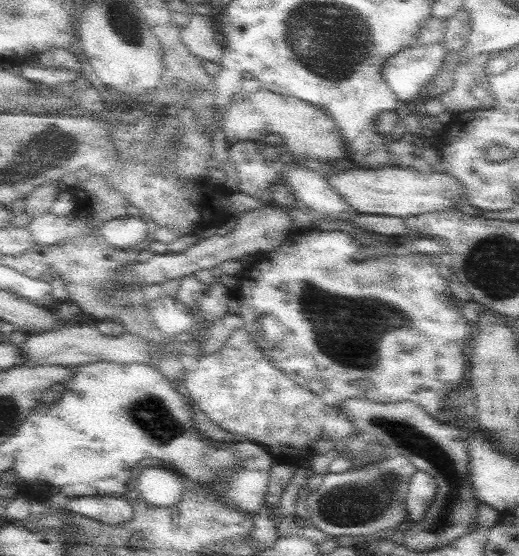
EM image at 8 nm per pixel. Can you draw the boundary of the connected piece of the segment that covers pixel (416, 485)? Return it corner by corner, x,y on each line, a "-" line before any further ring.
418,470
410,479
410,488
406,496
409,523
419,523
424,518
424,513
434,501
437,491
436,480
431,474

